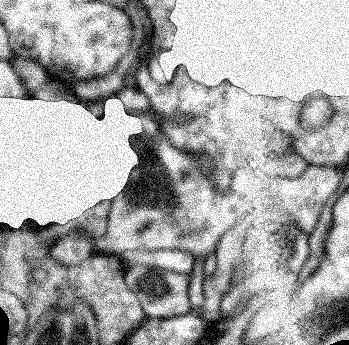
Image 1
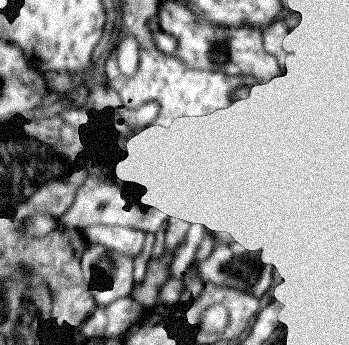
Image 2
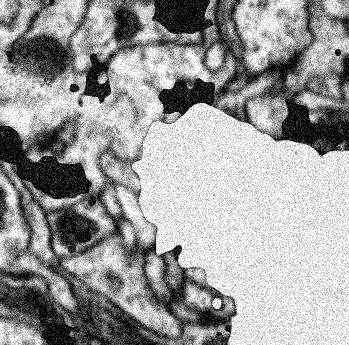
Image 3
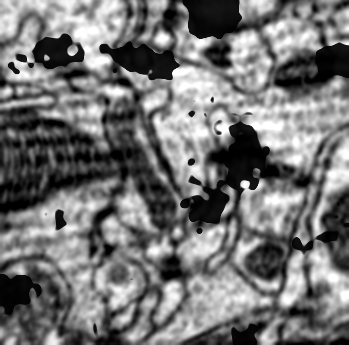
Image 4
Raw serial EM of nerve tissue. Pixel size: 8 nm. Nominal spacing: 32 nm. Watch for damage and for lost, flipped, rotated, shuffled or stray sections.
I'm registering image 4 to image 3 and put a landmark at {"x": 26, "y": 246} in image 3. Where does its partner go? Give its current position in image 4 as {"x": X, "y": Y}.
{"x": 307, "y": 287}

